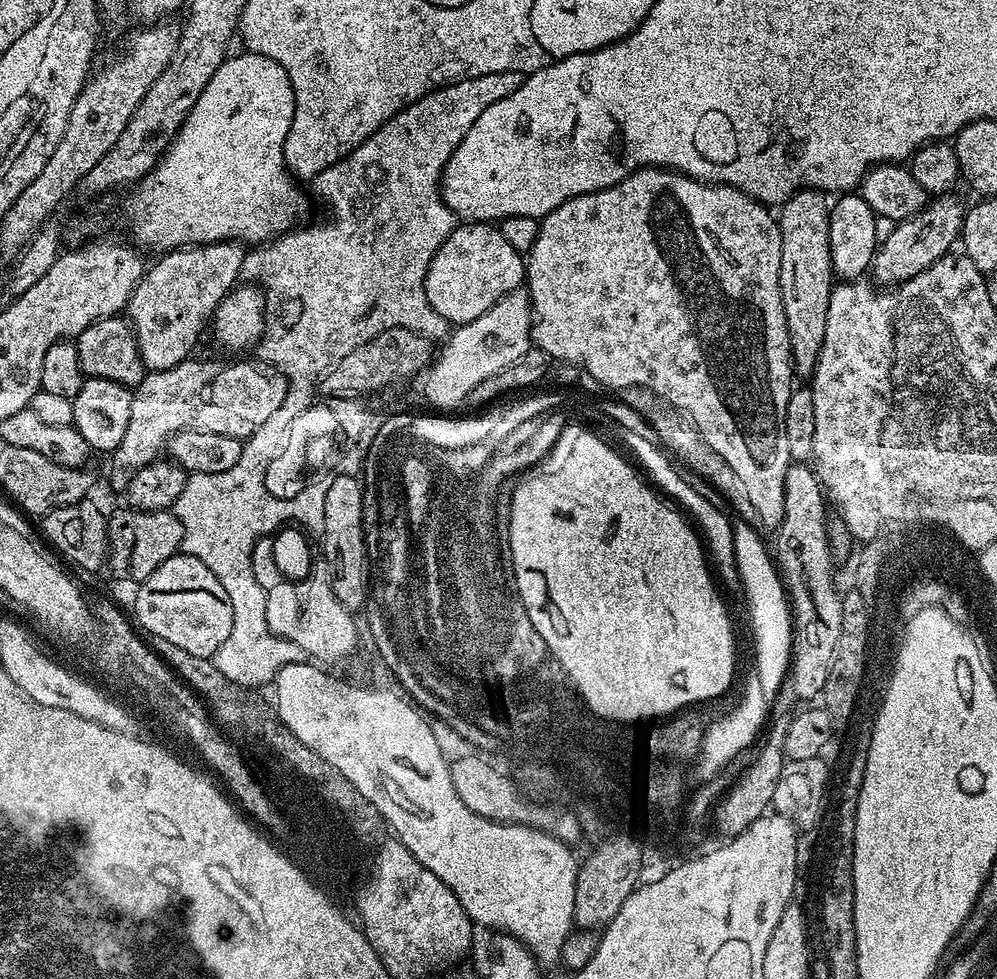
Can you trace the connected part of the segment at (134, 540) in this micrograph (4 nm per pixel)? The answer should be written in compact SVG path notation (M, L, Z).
M123 506L108 516L107 567L112 576L142 581L150 578L166 558L177 555L184 542L184 527L175 511L140 512L137 508Z

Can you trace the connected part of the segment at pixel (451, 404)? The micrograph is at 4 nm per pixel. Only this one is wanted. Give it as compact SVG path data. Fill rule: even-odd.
M527 291L508 292L482 318L453 329L441 345L441 352L439 349L433 361L415 377L414 385L430 405L427 407L440 412L457 411L454 409L465 405L470 391L479 382L508 369L532 347L532 305ZM507 344L508 348L504 348Z

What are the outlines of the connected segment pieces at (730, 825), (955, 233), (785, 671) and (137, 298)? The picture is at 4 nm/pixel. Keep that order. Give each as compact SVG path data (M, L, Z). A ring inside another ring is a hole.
M783 723L776 724L772 729L767 729L762 743L755 749L756 757L748 769L739 773L738 779L719 799L714 808L714 820L716 828L724 835L731 838L742 834L742 830L750 827L760 816L765 815L771 809L774 798L774 786L778 786L778 778L784 773L786 757L784 755L784 743L786 742L786 727ZM760 748L760 749L759 749Z
M949 194L935 197L918 214L899 221L894 234L879 241L876 256L872 259L871 279L880 286L895 286L937 264L943 256L953 251L952 243L961 239L965 211L966 204L963 204L956 194Z
M737 519L732 528L736 568L741 578L741 586L744 587L746 616L756 623L756 636L760 636L760 684L756 684L754 688L756 698L748 700L762 700L771 705L776 700L780 687L783 684L785 687L786 677L790 672L790 652L787 647L782 648L782 634L786 640L792 637L790 600L774 563L773 553L769 545L768 548L764 545L765 537L753 524L747 524L741 519Z
M223 240L217 244L202 244L199 246L193 246L187 250L173 250L165 252L159 257L160 260L156 265L149 267L145 271L144 276L136 284L136 288L132 291L132 296L128 299L128 307L126 309L127 319L132 325L132 329L136 331L136 341L140 347L140 357L144 363L145 369L157 372L158 370L170 370L174 366L178 366L178 362L189 359L193 355L192 347L200 340L200 335L205 335L206 329L209 327L210 321L216 308L220 305L221 300L232 291L233 288L237 287L238 281L241 279L240 267L244 261L244 253L246 251L245 245L239 242L233 242L231 240Z

